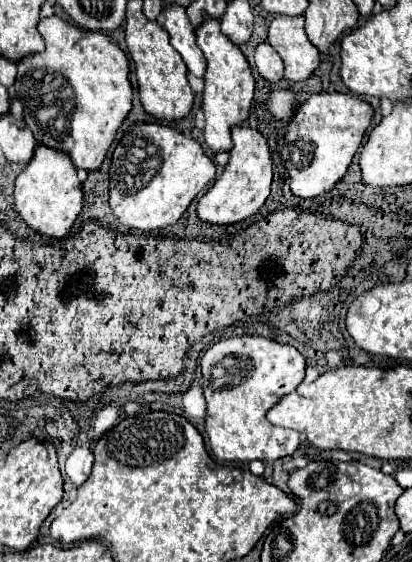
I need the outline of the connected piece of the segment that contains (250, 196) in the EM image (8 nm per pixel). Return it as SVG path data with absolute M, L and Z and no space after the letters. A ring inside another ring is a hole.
M233 127L233 149L231 159L223 171L223 175L213 181L209 191L197 203L197 217L203 223L211 225L233 225L245 221L247 217L255 215L271 193L271 155L265 137L257 129L249 127Z

